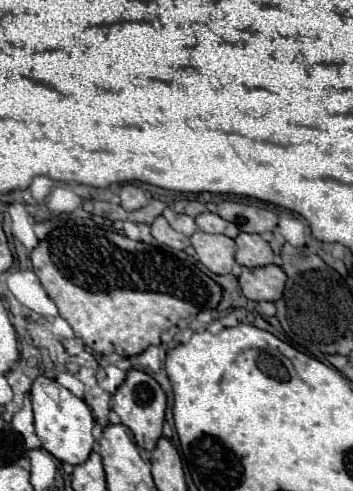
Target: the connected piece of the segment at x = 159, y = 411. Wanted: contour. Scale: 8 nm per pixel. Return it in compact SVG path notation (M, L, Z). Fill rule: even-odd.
M128 369L124 383L116 389L112 395L112 411L118 413L122 423L134 433L136 445L142 449L152 451L158 437L162 437L162 423L164 423L164 411L166 411L166 393L156 383L156 379L150 373Z

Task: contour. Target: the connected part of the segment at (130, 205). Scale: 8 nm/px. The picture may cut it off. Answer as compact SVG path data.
M128 183L128 185L124 185L120 189L120 205L126 211L136 211L136 209L144 207L146 203L148 203L148 199L146 199L146 195L144 195L144 191L142 191L140 185Z

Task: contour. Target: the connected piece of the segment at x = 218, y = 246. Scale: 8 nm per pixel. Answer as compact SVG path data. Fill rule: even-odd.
M198 231L192 235L192 247L196 249L198 261L212 273L228 275L232 271L236 243L230 237Z

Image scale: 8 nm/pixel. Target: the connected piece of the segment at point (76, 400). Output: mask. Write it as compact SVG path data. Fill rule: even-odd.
M38 375L34 379L30 389L30 399L34 411L34 429L42 447L62 463L82 465L82 461L86 461L94 445L94 437L92 437L94 417L90 407L80 397L76 397L66 387L62 387L58 381L44 375Z

